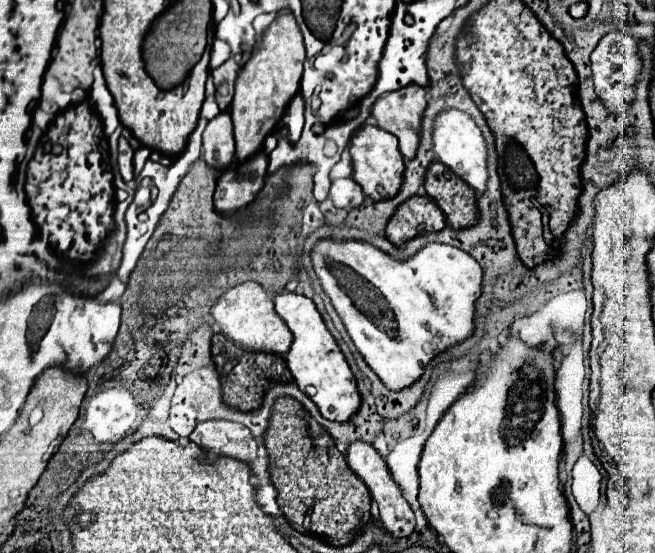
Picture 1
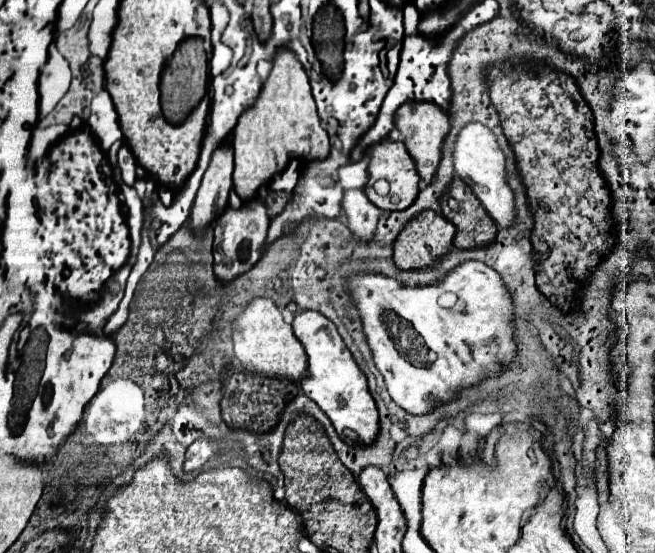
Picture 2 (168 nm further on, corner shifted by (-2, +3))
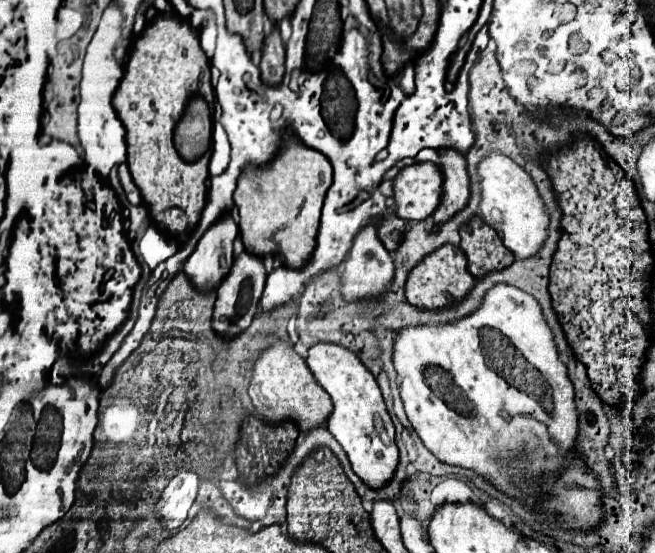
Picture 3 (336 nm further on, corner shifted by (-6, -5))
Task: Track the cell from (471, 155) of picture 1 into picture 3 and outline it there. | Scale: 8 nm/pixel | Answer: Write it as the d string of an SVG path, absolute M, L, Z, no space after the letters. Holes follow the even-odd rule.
M490 153L484 161L480 161L478 175L482 179L480 217L484 223L500 235L502 243L514 253L516 259L526 259L538 253L548 237L550 215L530 175L502 153Z

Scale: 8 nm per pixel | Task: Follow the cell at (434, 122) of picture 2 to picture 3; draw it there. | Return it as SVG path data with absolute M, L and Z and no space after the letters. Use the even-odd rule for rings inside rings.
M452 149L440 151L438 157L440 157L438 165L442 167L444 173L444 195L440 207L432 215L434 231L438 231L450 217L454 217L454 213L460 213L470 199L470 179L466 171L466 159Z

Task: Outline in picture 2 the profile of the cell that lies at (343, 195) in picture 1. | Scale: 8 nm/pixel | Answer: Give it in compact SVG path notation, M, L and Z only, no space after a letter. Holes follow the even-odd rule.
M346 189L342 197L342 211L348 217L350 231L362 239L370 241L376 229L376 221L380 217L380 209L368 201L362 189Z

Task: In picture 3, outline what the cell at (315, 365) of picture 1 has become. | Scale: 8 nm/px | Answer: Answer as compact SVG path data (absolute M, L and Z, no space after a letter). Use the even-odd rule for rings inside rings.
M318 343L310 347L306 363L334 403L334 411L328 419L328 431L346 451L354 473L370 489L382 489L394 477L398 465L398 447L394 439L394 423L376 379L352 351L332 343Z

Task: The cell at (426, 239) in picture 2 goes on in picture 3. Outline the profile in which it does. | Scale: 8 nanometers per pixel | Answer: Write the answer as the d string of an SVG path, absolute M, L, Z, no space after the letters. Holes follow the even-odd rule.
M444 245L410 271L406 281L406 299L410 305L418 309L436 311L436 309L446 309L446 305L448 307L454 305L454 301L462 301L462 297L466 297L466 293L470 293L472 287L474 287L474 277L468 271L466 255L462 253L460 247Z

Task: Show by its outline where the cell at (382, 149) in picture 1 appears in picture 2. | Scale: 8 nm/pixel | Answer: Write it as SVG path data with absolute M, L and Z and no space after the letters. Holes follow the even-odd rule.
M384 139L380 143L374 143L370 145L370 149L366 151L366 159L368 159L368 183L366 183L366 189L364 193L368 195L368 199L380 207L380 209L406 209L418 195L418 183L420 183L420 177L418 177L418 171L414 167L414 161L410 159L404 143L400 141L390 141L390 139ZM378 179L386 179L390 183L390 193L386 197L380 197L376 191L374 191L374 183Z

